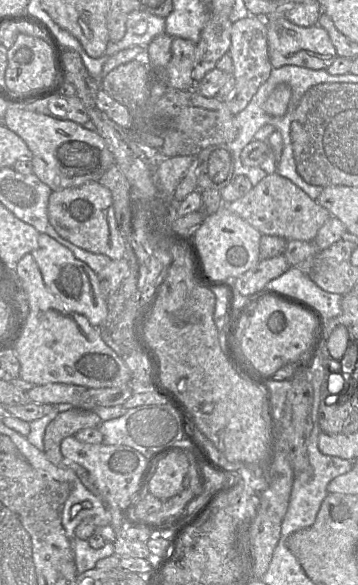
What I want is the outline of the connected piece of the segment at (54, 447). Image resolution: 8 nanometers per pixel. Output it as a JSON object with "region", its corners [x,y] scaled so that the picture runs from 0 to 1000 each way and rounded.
{"region":[[[201,697],[159,708],[128,730],[120,750],[120,773],[134,786],[170,802],[201,803],[265,848],[274,848],[274,838],[254,824],[246,805],[226,795],[179,783],[168,771],[168,759],[179,749],[207,745],[229,733],[277,732],[282,723],[282,715],[260,701]]]}

